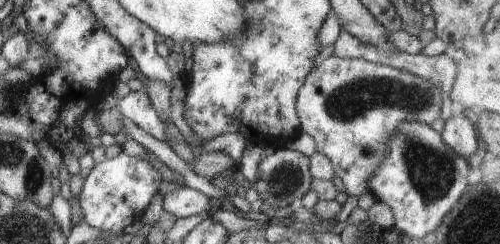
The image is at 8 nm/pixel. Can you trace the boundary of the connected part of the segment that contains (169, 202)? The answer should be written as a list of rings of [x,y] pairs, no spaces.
[[[187,186],[177,187],[163,196],[163,209],[176,218],[186,218],[199,213],[209,213],[210,198],[199,190]]]

